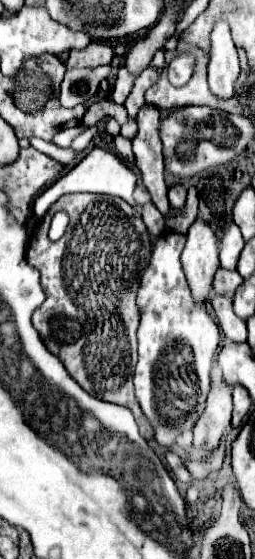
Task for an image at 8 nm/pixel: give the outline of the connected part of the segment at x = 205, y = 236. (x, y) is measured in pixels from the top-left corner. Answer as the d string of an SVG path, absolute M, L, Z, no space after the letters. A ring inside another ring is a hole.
M194 220L186 234L186 248L182 250L182 266L190 290L198 302L212 294L212 276L218 270L218 238L204 220Z

